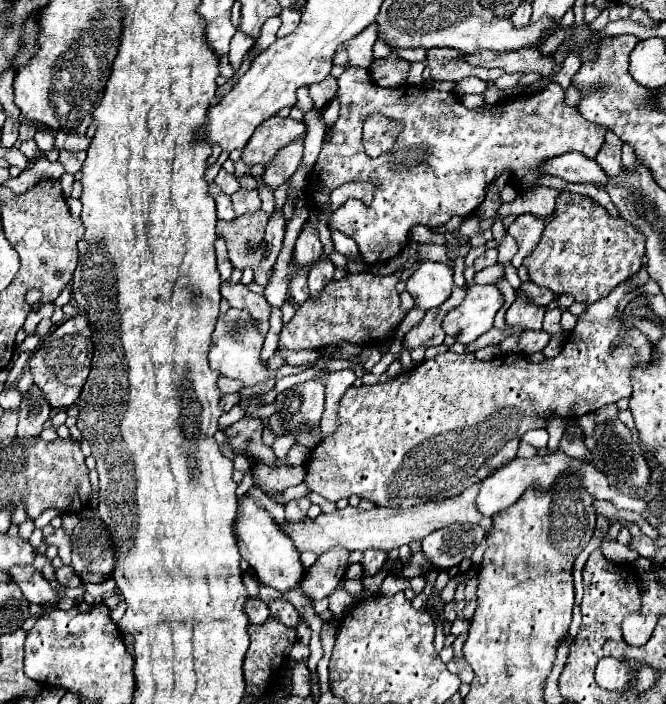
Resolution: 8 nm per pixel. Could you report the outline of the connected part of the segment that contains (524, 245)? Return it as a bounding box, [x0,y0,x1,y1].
[507,214,545,268]

